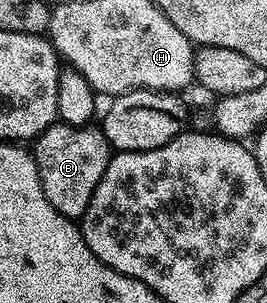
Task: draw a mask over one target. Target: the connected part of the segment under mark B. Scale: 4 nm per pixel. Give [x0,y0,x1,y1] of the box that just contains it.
[34,123,114,218]

